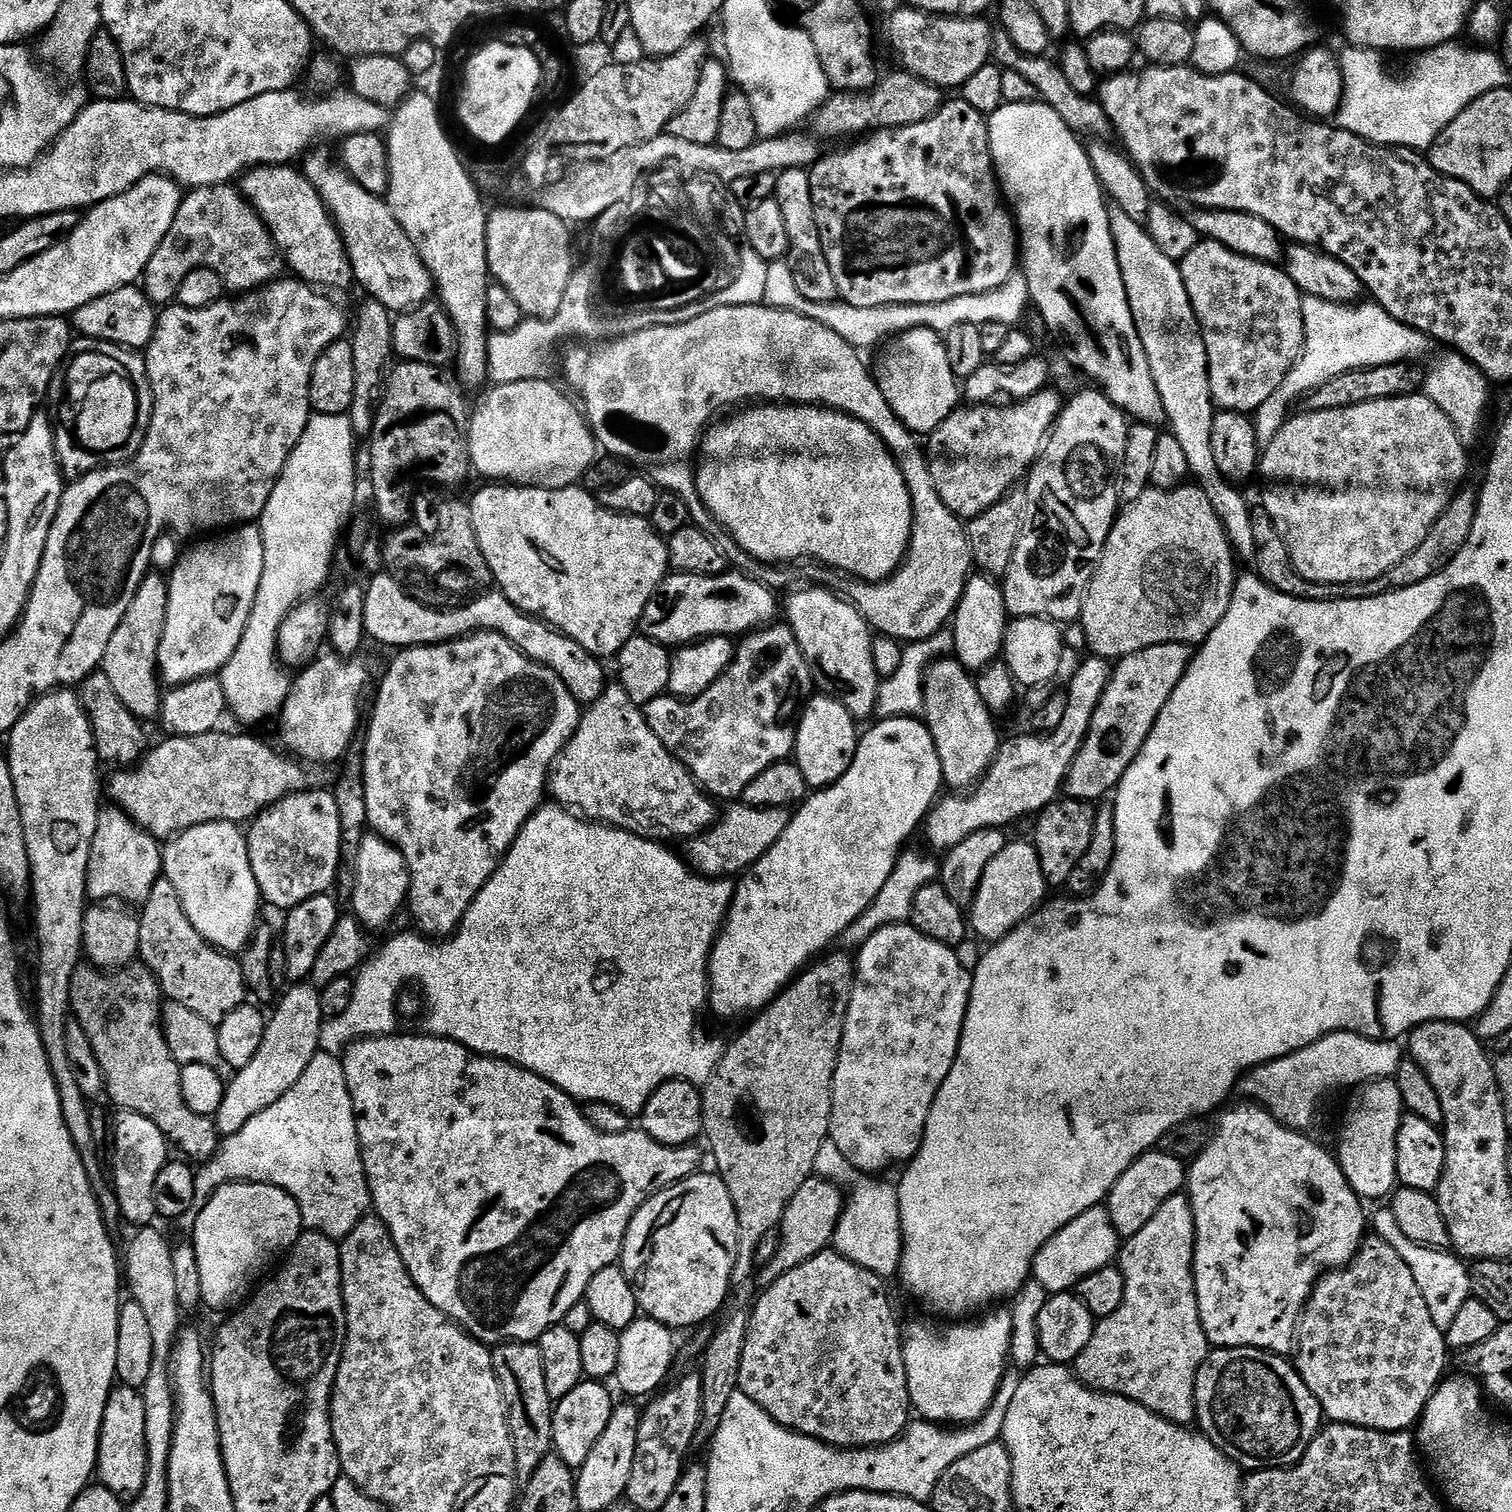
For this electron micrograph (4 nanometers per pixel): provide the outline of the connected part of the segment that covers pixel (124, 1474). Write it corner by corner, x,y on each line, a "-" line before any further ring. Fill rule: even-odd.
117,1387
110,1394
106,1402
106,1414
102,1418
100,1427
100,1441
98,1442
98,1458
96,1459
95,1475
99,1483
121,1498
131,1498
142,1490
146,1480
146,1406
143,1395
135,1388

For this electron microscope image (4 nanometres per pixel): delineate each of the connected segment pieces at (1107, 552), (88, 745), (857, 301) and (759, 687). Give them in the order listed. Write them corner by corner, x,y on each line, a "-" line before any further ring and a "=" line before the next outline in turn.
1149,486
1142,495
1127,505
1128,509
1121,511
1117,515
1116,521
1112,524
1110,534
1106,538
1106,546
1102,550
1100,560
1096,564
1096,570
1092,573
1092,581
1088,587
1088,592
1082,602
1082,610
1078,621
1079,627
1084,627
1084,640
1088,643
1088,652
1094,656
1101,656
1102,659
1109,662
1121,660
1124,656
1138,654
1138,650
1146,650
1150,646
1162,646
1163,644
1187,644
1189,646
1199,646
1203,644
1204,639
1226,618
1226,610
1230,610
1230,602
1234,594
1234,586
1238,579
1236,572
1237,557
1234,555
1234,549
1210,498
1199,486
1181,486
1162,490
=
65,686
57,688
54,692
43,693
39,698
32,701
32,705
22,714
15,726
12,727
10,735
7,737
8,749
6,755
8,765
10,766
10,774
14,778
14,790
18,794
18,810
22,810
22,830
26,830
26,850
30,858
30,870
32,871
32,887
30,889
30,905
32,904
32,916
36,919
36,948
40,953
36,956
36,1008
34,1004
34,1015
36,1024
40,1027
40,1037
42,1038
42,1046
46,1050
46,1058
50,1062
50,1070
56,1079
56,1089
58,1090
58,1098
62,1108
62,1118
66,1122
66,1130
70,1132
70,1138
74,1142
74,1146
78,1150
78,1154
82,1160
82,1166
86,1170
86,1174
90,1178
90,1186
94,1198
100,1207
100,1213
104,1219
104,1225
110,1230
116,1230
116,1227
121,1227
122,1217
120,1215
120,1207
118,1206
118,1198
116,1191
111,1186
109,1177
106,1175
102,1163
96,1157
95,1142
93,1131
90,1128
91,1107
89,1097
82,1094
82,1090
78,1087
78,1082
74,1079
74,1073
70,1067
70,1061
66,1054
66,1022
70,1019
72,1011
72,1003
70,1002
70,982
74,978
74,974
82,966
82,957
84,956
84,943
82,942
82,922
84,921
84,910
89,903
88,886
87,886
87,867
90,865
91,847
94,841
94,832
98,827
98,820
102,809
100,796
102,800
102,780
100,784
100,768
102,769
102,761
100,755
96,753
96,739
92,733
92,719
86,714
83,702
80,701
79,695
71,687
=
963,98
944,102
940,109
925,121
918,122
916,125
906,125
901,128
882,129
873,131
871,134
865,135
863,139
853,148
848,148
845,152
836,152
833,156
825,155
810,168
808,177
810,178
810,190
814,198
814,218
818,226
818,234
822,238
822,250
826,254
826,262
830,262
830,274
834,274
834,282
836,283
836,295
843,303
854,306
855,308
873,308
874,306
890,306
891,304
933,304
934,302
950,302
950,298
962,298
966,294
982,294
983,292
992,292
996,288
1001,288
1008,281
1018,268
1018,229
1014,223
1013,217
1010,215
1009,209
1006,207
1005,201
1002,199
999,183
996,179
996,170
992,166
992,151
990,150
990,142
988,141
988,121
985,113
974,110
974,106
970,106
970,102
966,102
=
776,622
747,633
736,644
736,653
728,669
716,679
714,686
702,694
693,696
691,700
665,694
643,705
642,711
650,730
658,734
662,746
670,750
675,760
683,762
686,770
709,797
732,802
743,797
746,786
750,786
750,782
754,782
762,770
770,770
770,766
793,755
796,747
796,721
802,705
813,692
812,675
795,634
787,623

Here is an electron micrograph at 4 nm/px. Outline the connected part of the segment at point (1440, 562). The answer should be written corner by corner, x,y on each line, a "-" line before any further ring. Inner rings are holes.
1457,491
1456,495
1452,497
1446,510
1434,522
1434,526
1430,526
1430,534
1426,534
1426,538
1422,538
1422,546
1418,546
1418,550
1406,554
1406,558
1402,558
1402,562
1398,562
1398,566
1394,566
1387,576
1361,584
1312,584
1310,581
1304,580
1296,573
1290,554
1286,550
1286,542
1282,542
1282,534
1278,534
1278,526
1270,518
1268,511
1262,506
1253,507
1255,575
1259,576
1265,584
1269,584
1271,588
1277,588
1282,594
1290,594
1294,598
1302,598
1303,600
1374,598
1389,591
1389,589
1405,588
1406,586
1414,586
1418,582
1426,582
1426,578
1438,574
1446,567
1456,557
1458,550
1462,550
1462,546
1466,546
1466,538
1470,538
1470,530
1474,526
1474,518
1476,517
1478,496
1475,491
1464,491

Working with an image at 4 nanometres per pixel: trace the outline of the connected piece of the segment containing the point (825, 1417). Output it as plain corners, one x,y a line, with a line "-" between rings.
825,1250
814,1254
810,1262
802,1262
802,1266
794,1266
790,1274
782,1274
778,1282
767,1285
761,1296
755,1297
752,1306
750,1326
746,1330
746,1346
742,1349
742,1370
740,1371
739,1391
746,1394
774,1422
792,1432
801,1432
824,1444
833,1444
835,1448
877,1448
880,1444
888,1444
892,1440
900,1439
900,1435
908,1427
914,1416
912,1399
908,1393
906,1382
906,1362
904,1361
904,1345
902,1343
902,1324
896,1321
896,1312
892,1309
892,1300
884,1289
885,1281
870,1270
842,1258
834,1250

